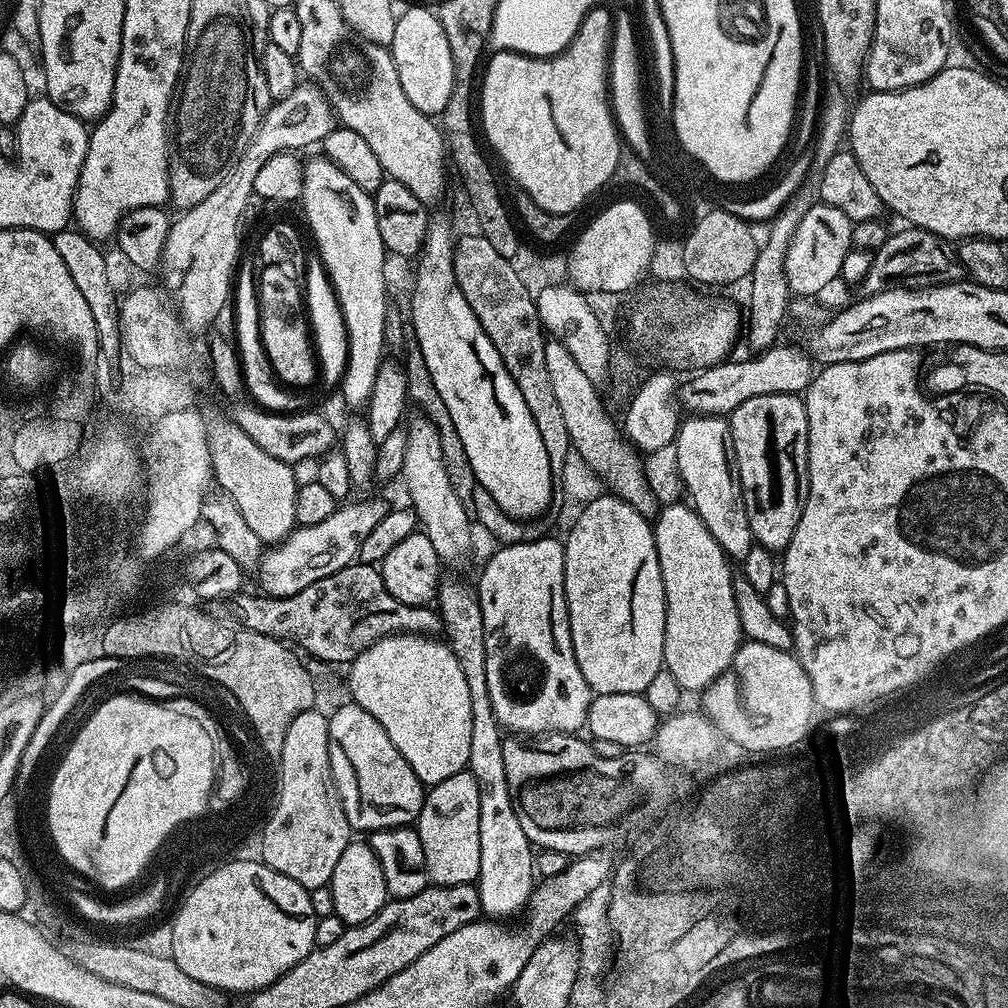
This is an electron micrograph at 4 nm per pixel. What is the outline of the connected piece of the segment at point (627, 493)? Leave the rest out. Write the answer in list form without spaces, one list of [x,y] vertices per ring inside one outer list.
[[[550,338],[545,341],[544,349],[550,386],[553,387],[558,406],[561,407],[562,418],[565,419],[573,449],[588,462],[601,479],[605,480],[607,487],[615,495],[630,502],[630,506],[634,506],[638,514],[649,518],[655,517],[658,501],[651,492],[641,455],[628,443],[617,423],[615,426],[612,422],[600,400],[597,385],[583,373],[578,362],[570,355],[570,350],[562,343]]]

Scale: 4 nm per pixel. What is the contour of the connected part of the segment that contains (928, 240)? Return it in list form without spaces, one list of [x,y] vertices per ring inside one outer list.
[[[904,226],[901,232],[893,231],[888,241],[875,249],[862,288],[871,294],[885,292],[888,288],[932,288],[935,284],[954,284],[957,279],[957,249],[930,230]]]

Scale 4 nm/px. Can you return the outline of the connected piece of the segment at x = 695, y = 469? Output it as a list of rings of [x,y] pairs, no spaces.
[[[689,415],[680,425],[674,445],[677,450],[677,470],[680,474],[680,482],[686,496],[688,492],[689,498],[687,497],[687,499],[690,501],[691,507],[696,509],[702,522],[706,522],[706,530],[710,530],[710,534],[714,534],[714,538],[728,555],[729,561],[744,561],[746,554],[750,554],[750,550],[754,547],[754,541],[746,502],[742,498],[742,486],[738,478],[736,460],[732,456],[731,423],[722,416]]]

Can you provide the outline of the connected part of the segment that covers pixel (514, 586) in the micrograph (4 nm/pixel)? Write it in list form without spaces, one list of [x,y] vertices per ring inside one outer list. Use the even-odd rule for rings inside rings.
[[[545,538],[532,541],[521,541],[520,544],[505,544],[500,546],[493,557],[482,564],[479,569],[480,572],[480,588],[478,584],[478,595],[480,597],[480,609],[482,610],[482,626],[486,634],[486,690],[490,690],[490,706],[494,708],[494,718],[500,723],[501,729],[507,730],[512,734],[547,734],[550,732],[571,732],[573,734],[579,733],[581,729],[588,723],[588,707],[592,704],[593,690],[586,682],[586,678],[582,678],[582,670],[578,670],[578,658],[574,658],[574,646],[570,638],[570,622],[568,621],[568,603],[564,597],[564,545],[558,539]]]

